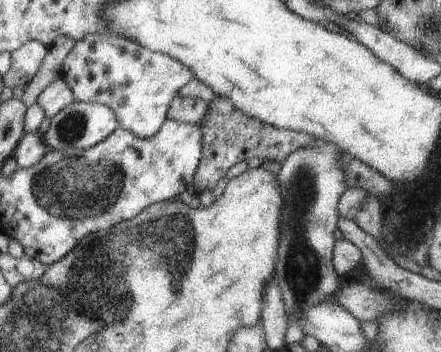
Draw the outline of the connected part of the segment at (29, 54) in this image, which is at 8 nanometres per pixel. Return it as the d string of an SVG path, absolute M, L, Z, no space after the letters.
M26 41L20 48L11 52L11 66L6 72L5 83L9 89L27 85L34 78L44 57L48 55L48 49L40 41Z

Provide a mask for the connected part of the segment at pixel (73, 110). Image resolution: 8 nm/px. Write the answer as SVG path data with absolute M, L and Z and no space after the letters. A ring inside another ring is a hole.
M74 101L58 111L50 120L50 126L46 134L43 134L43 141L50 150L66 150L70 147L79 149L88 149L99 142L102 142L107 136L110 136L114 130L119 127L118 118L114 110L109 106L100 103Z

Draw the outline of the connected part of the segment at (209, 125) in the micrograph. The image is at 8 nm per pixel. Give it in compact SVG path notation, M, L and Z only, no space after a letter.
M216 96L208 104L206 118L202 118L200 128L202 128L202 158L191 185L196 194L214 190L218 179L225 176L226 172L238 162L248 162L255 157L266 160L266 156L270 156L270 160L286 160L294 150L314 146L317 140L311 134L276 128L259 121L258 118L246 116L236 108L230 98L220 96Z

